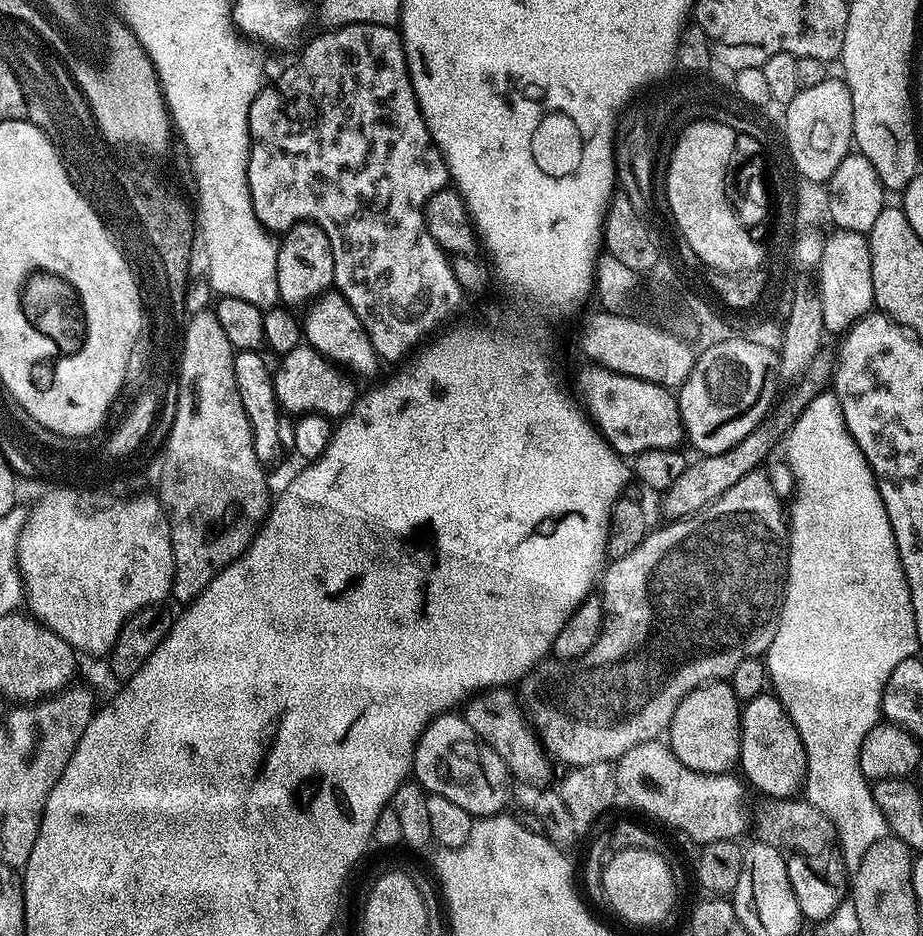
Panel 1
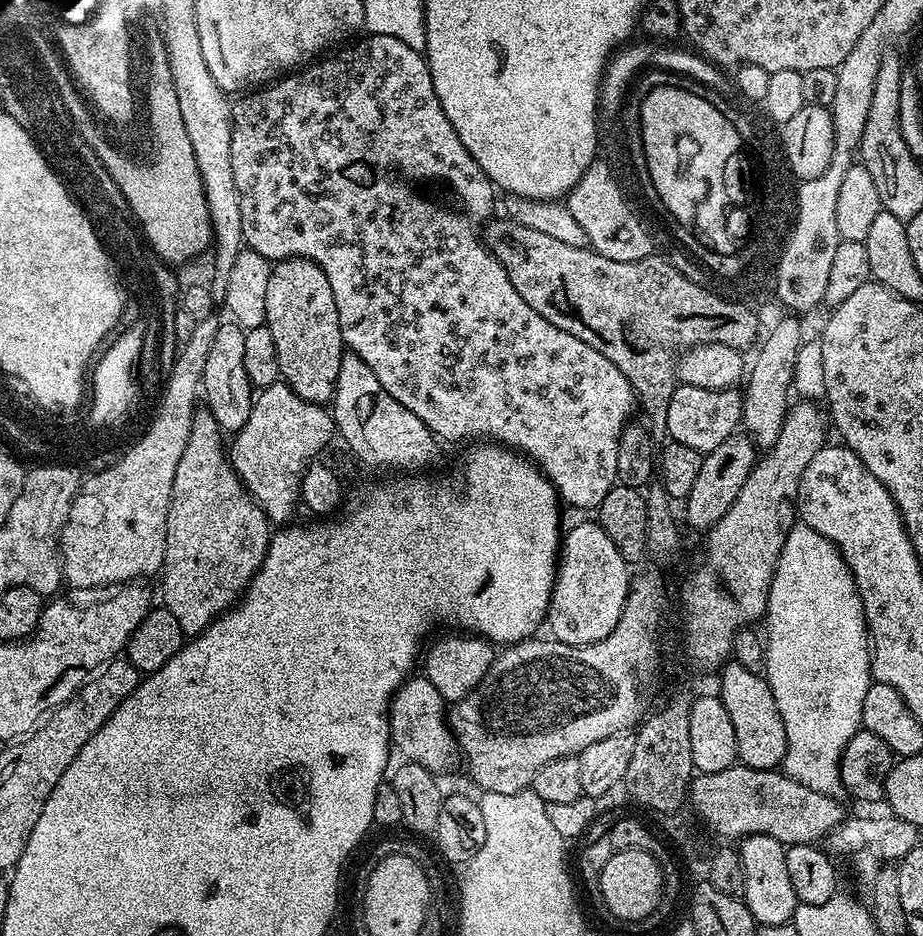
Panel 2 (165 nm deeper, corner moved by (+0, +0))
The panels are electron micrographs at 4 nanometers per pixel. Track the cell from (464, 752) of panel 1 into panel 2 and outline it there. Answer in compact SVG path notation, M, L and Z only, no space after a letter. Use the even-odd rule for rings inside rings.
M409 678L404 681L403 684L400 685L400 689L396 691L396 695L392 697L392 703L390 705L390 715L388 717L388 726L390 729L390 740L394 745L395 751L396 748L401 752L403 759L405 761L411 762L413 764L421 764L422 766L426 766L430 771L435 772L437 774L443 773L442 770L444 768L444 763L447 762L448 759L452 756L452 748L454 749L453 741L450 739L450 724L446 719L446 712L444 716L444 708L446 708L446 702L442 698L442 694L438 694L438 690L435 686L433 686L432 681L427 678L419 678L420 680L416 680L417 678Z

